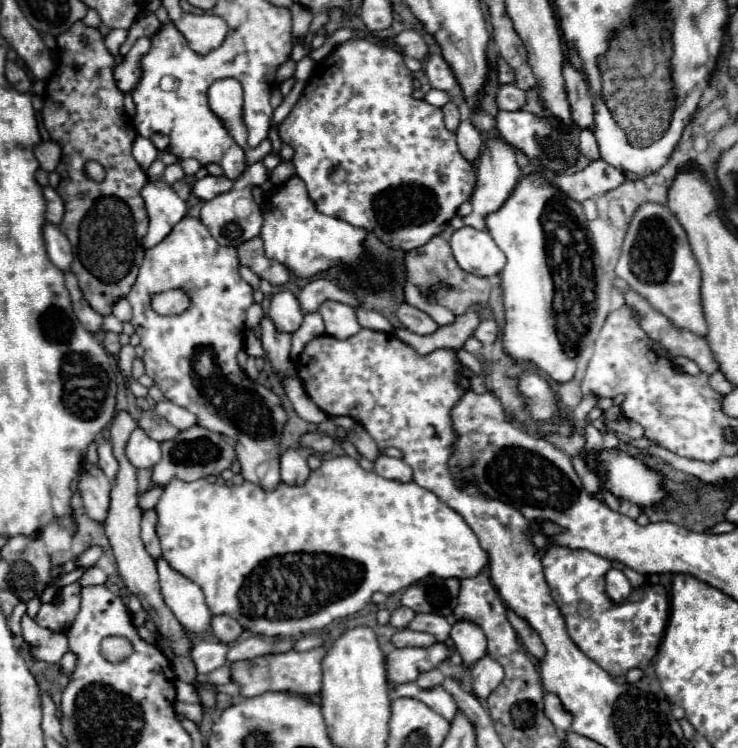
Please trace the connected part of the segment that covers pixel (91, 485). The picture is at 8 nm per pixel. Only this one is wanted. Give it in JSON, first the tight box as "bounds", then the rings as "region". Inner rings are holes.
{"bounds":[79,462,113,522],"region":[[[83,462],[81,474],[79,474],[79,492],[83,496],[85,510],[91,520],[105,522],[109,512],[109,494],[111,494],[113,482],[89,462]]]}

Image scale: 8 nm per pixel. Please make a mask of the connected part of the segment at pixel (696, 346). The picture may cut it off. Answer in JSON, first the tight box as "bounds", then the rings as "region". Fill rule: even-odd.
{"bounds":[625,290,717,374],"region":[[[633,290],[625,294],[625,304],[635,314],[639,314],[639,326],[647,332],[647,336],[671,356],[685,356],[693,360],[705,374],[713,374],[717,370],[717,362],[705,338],[699,338],[687,330],[675,330],[675,326],[671,326],[671,322],[667,322],[663,314],[651,310],[651,306],[647,306],[647,302],[643,302],[643,298],[639,298],[639,294],[635,294]]]}

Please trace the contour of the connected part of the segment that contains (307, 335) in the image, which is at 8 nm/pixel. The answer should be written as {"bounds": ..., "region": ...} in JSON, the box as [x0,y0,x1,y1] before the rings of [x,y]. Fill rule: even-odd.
{"bounds":[291,314,325,360],"region":[[[307,314],[301,328],[293,334],[291,338],[291,358],[297,360],[297,356],[303,352],[303,348],[307,346],[307,342],[311,342],[313,338],[323,336],[325,326],[323,326],[323,318],[321,314]]]}

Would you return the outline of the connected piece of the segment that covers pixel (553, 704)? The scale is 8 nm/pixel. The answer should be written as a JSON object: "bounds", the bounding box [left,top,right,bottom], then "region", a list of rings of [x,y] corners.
{"bounds":[545,694,573,732],"region":[[[545,694],[545,714],[559,732],[567,732],[573,722],[573,714],[567,712],[557,694]]]}

